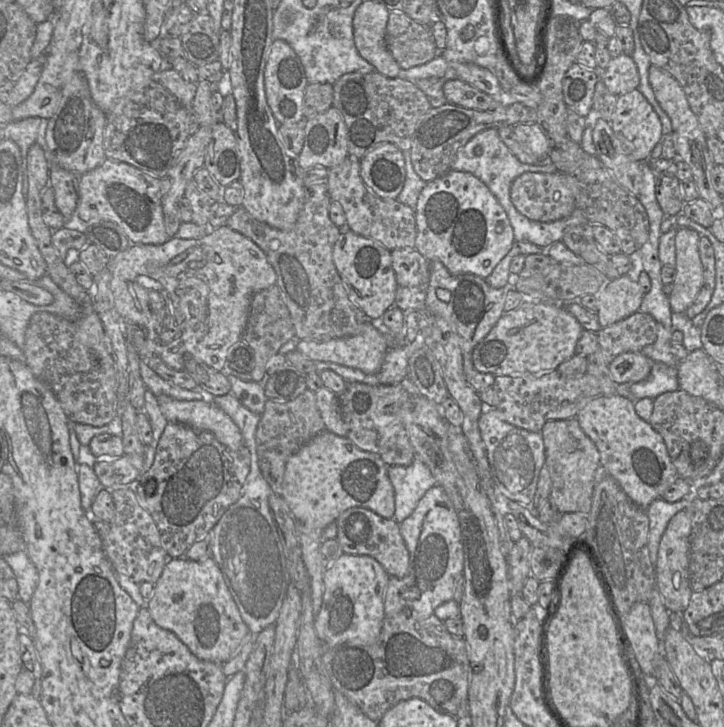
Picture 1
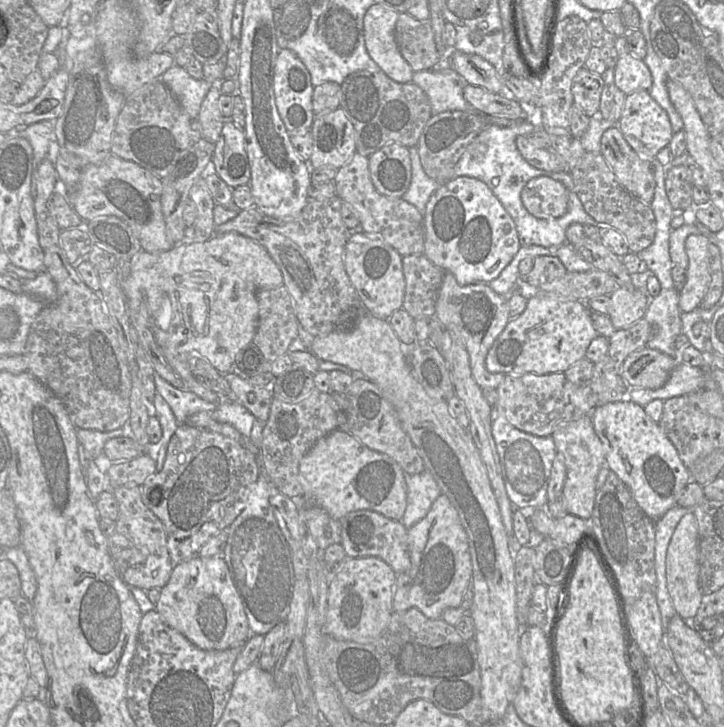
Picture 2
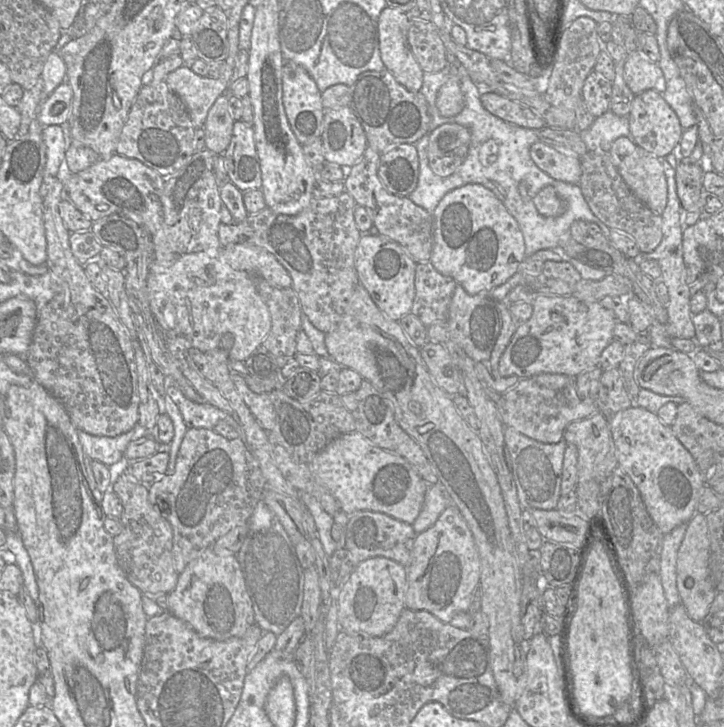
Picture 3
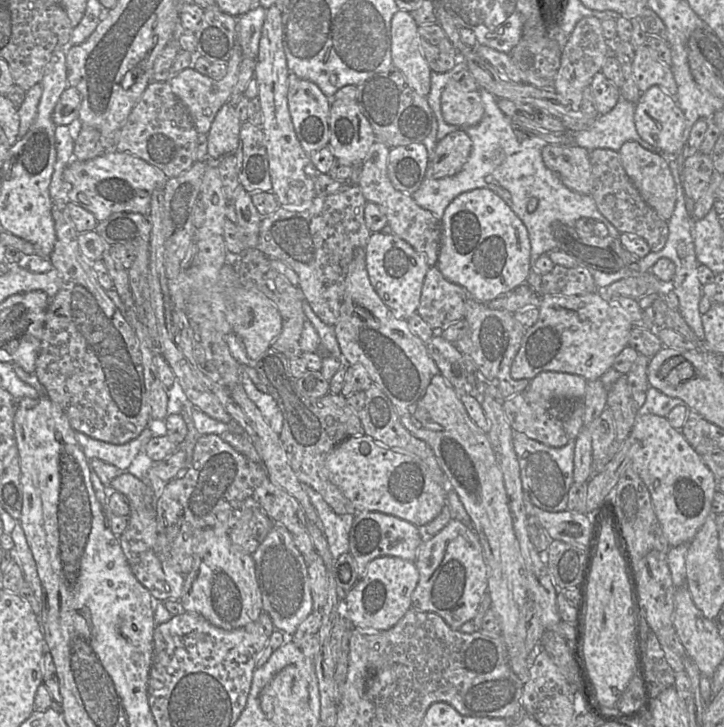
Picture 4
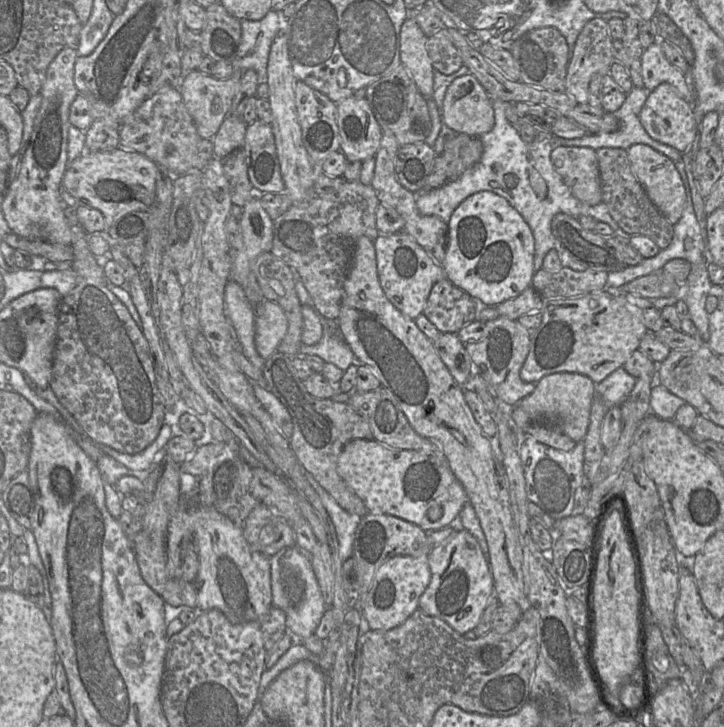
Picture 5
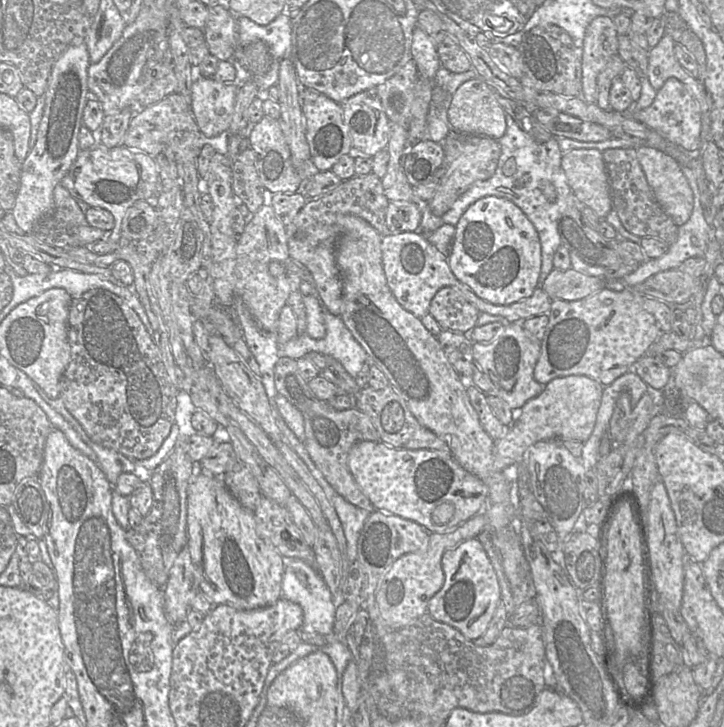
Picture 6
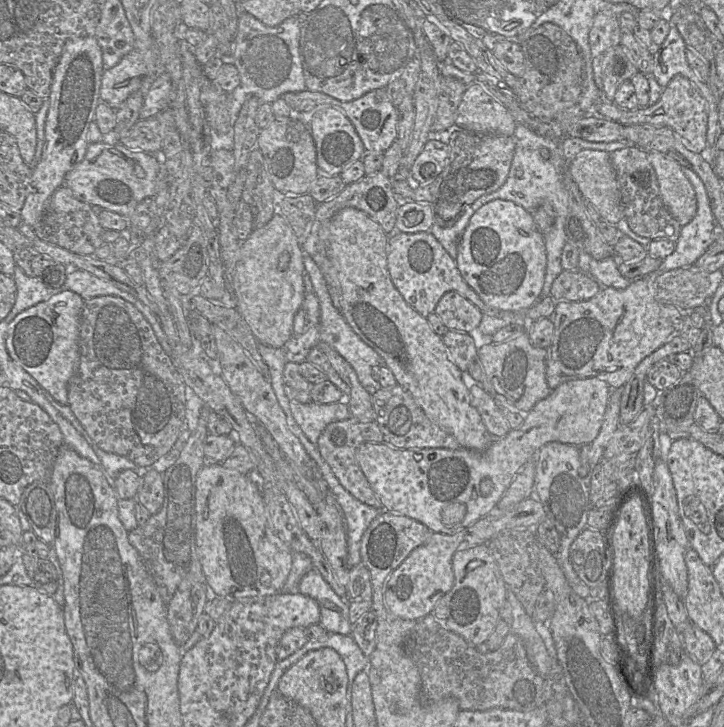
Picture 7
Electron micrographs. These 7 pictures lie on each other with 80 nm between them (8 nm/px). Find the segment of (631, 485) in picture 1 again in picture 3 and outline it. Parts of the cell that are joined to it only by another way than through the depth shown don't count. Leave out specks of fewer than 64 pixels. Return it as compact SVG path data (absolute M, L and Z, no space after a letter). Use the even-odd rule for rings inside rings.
M631 406L609 419L611 436L618 466L629 475L638 488L647 512L663 535L687 524L696 512L700 491L705 485L695 459L677 439L671 427L645 408Z

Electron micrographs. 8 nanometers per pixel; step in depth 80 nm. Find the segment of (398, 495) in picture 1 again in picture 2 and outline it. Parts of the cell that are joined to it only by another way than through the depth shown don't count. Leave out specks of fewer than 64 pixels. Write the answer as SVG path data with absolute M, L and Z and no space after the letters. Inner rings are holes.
M427 469L418 474L406 474L405 481L407 506L401 523L409 529L427 515L442 491Z

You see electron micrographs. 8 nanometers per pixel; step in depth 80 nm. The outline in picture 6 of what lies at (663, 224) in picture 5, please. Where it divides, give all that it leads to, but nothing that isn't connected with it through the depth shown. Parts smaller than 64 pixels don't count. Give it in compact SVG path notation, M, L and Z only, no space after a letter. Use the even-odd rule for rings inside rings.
M635 148L602 151L608 176L612 210L615 210L624 228L641 238L655 238L671 246L677 239L678 226L658 203L647 182Z

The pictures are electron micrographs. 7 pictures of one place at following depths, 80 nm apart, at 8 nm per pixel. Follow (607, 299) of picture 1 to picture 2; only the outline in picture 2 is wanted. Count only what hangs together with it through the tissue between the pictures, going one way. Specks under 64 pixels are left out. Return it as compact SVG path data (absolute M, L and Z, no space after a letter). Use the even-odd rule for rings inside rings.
M620 287L609 296L611 305L608 316L616 330L627 329L645 317L649 295L641 290L629 291Z

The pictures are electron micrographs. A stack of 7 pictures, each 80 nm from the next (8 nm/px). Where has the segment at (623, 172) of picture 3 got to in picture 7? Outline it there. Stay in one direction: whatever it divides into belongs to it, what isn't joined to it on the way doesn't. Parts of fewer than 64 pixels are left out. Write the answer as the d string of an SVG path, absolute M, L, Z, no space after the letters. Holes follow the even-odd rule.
M649 151L649 160L657 175L662 200L672 216L683 227L697 212L693 186L682 171L682 166L668 155Z

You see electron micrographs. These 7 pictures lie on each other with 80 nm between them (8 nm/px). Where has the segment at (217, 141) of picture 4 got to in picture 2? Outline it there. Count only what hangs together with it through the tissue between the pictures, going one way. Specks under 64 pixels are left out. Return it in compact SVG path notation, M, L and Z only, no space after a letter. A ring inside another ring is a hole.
M221 82L212 84L202 102L197 118L201 124L202 138L214 145L219 140L226 122L218 104L219 97L222 95L219 90L220 84Z

